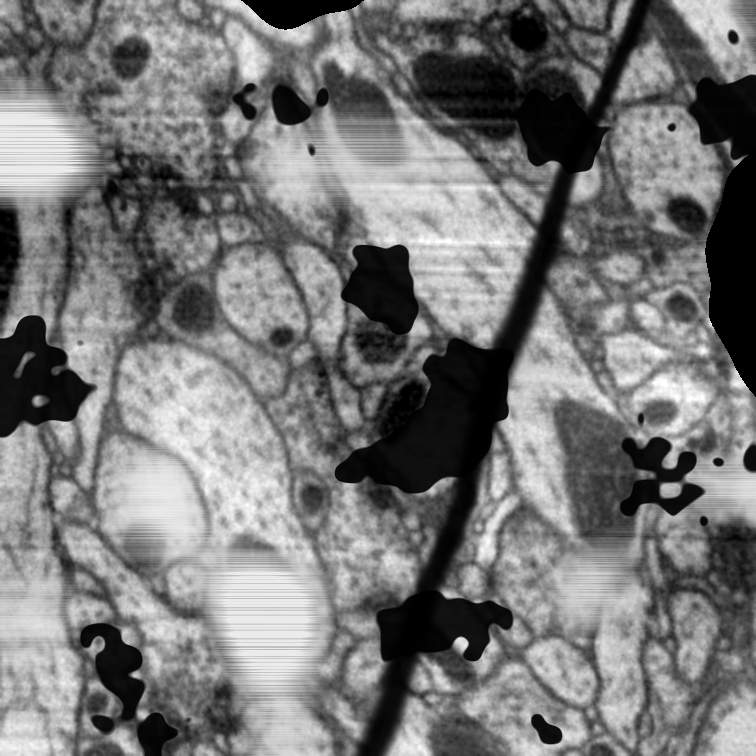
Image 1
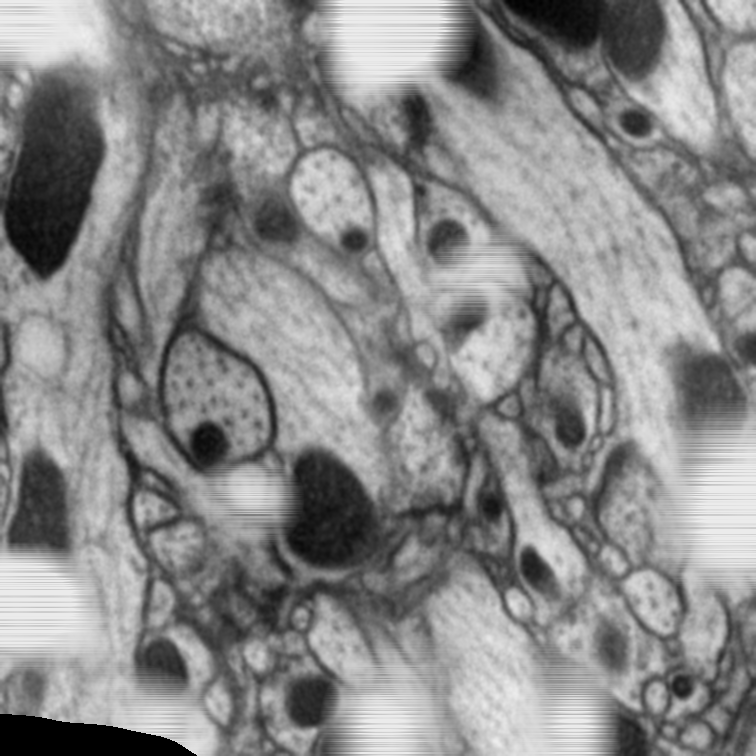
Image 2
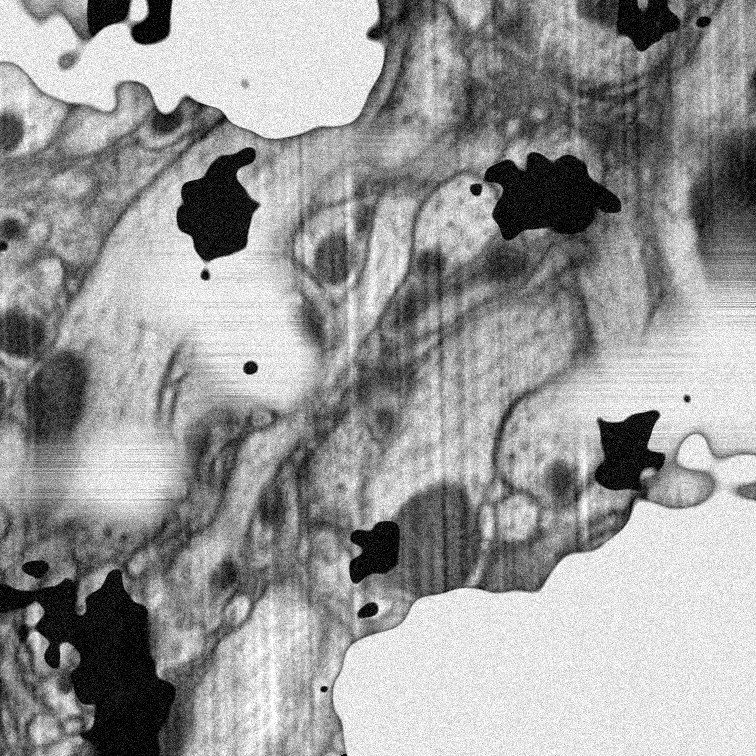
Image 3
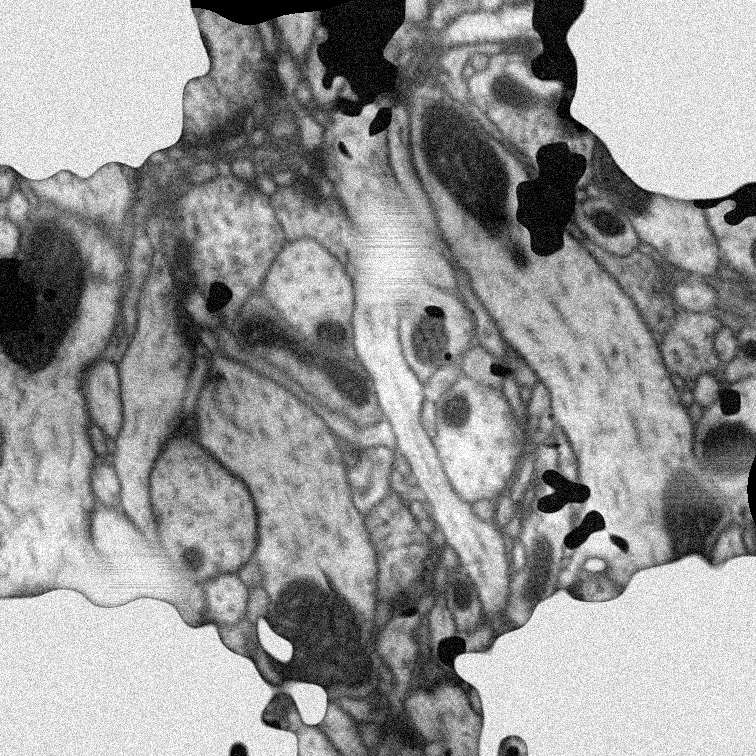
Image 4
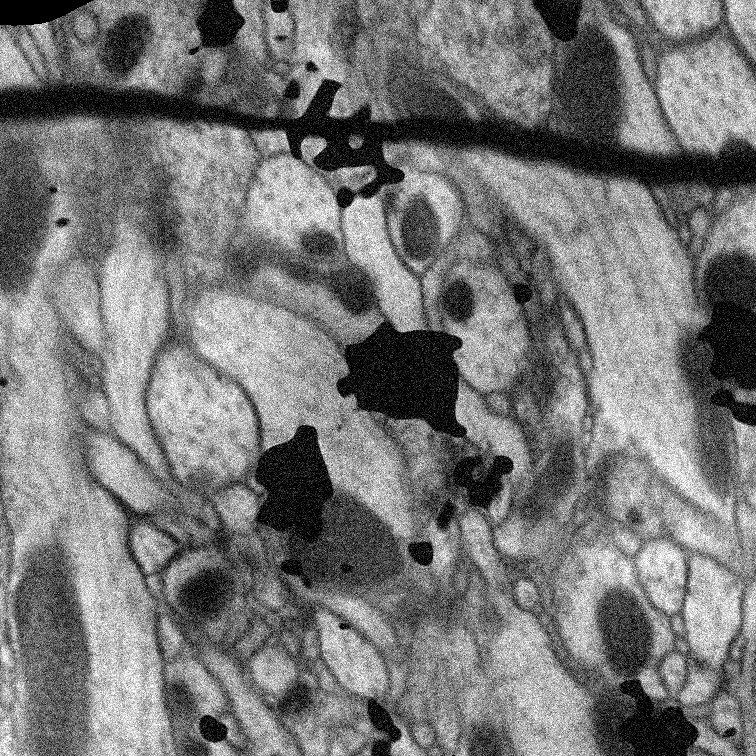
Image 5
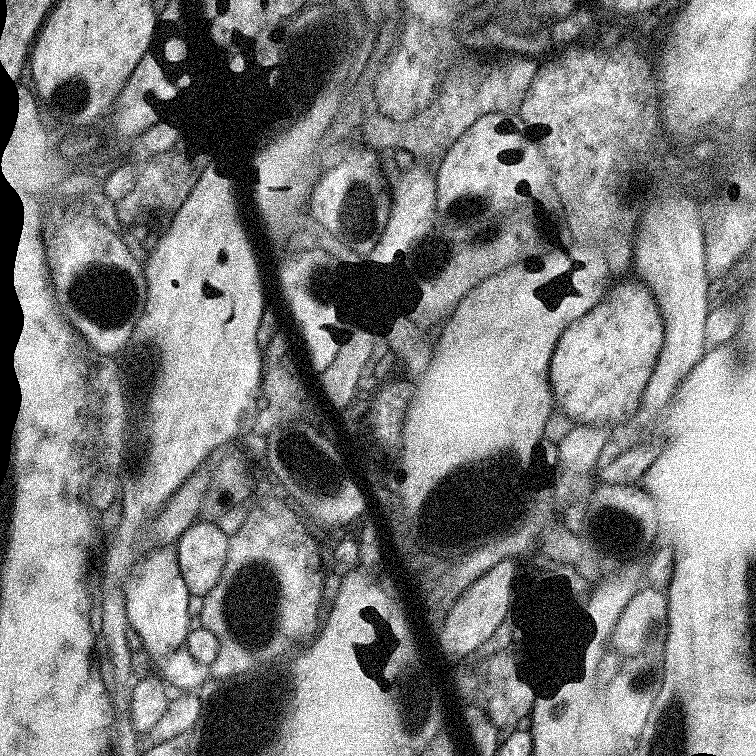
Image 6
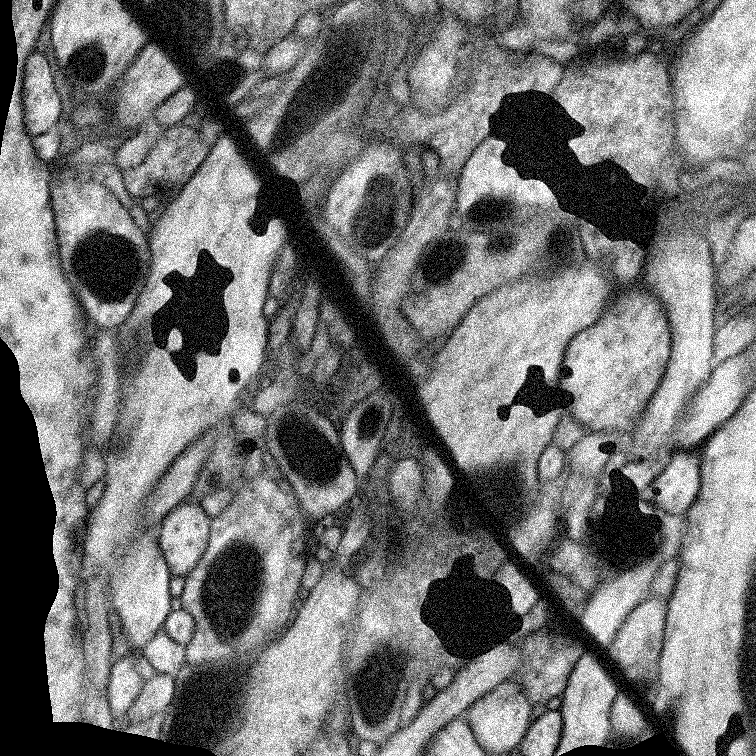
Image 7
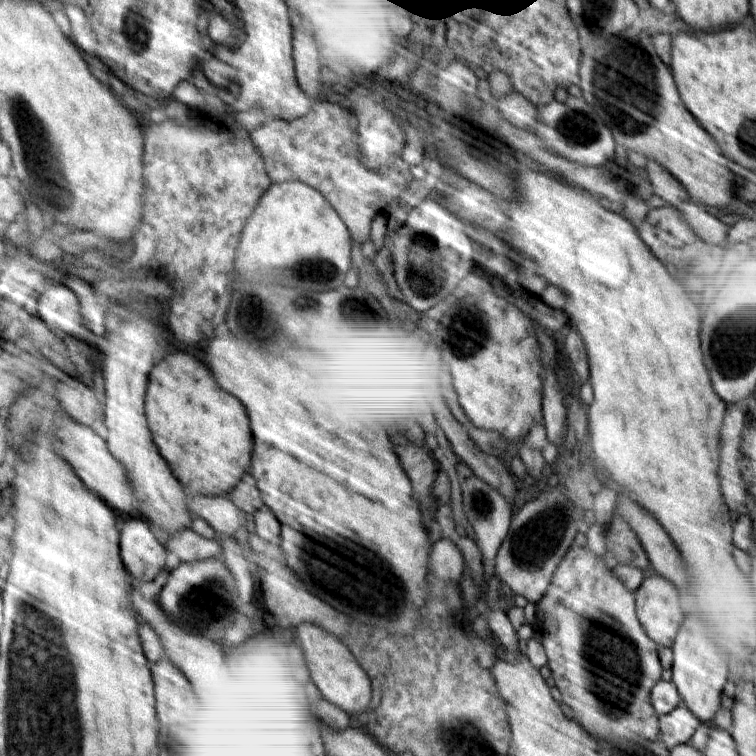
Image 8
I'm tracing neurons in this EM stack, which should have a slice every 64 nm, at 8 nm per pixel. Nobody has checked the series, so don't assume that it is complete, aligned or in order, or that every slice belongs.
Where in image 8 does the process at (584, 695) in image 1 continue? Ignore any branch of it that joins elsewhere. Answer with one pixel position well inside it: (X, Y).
(658, 606)

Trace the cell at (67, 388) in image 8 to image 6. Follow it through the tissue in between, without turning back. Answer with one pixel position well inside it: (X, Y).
(720, 323)

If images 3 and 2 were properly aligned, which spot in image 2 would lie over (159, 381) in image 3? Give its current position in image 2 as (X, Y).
(614, 379)

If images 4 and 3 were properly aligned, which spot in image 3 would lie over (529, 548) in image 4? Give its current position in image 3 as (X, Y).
(209, 451)

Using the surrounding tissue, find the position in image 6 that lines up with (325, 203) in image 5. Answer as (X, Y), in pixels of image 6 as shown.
(453, 170)

